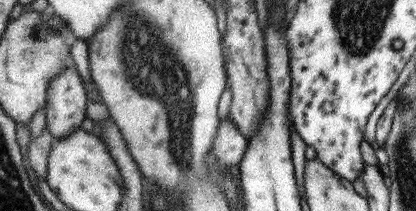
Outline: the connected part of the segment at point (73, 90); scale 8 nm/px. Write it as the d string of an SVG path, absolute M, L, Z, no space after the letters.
M72 60L47 84L45 105L45 124L54 139L69 135L84 118L84 86L76 72Z

